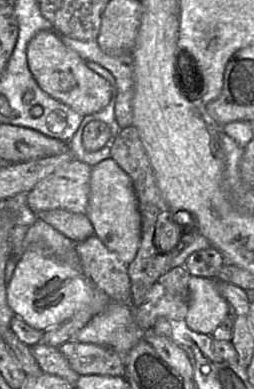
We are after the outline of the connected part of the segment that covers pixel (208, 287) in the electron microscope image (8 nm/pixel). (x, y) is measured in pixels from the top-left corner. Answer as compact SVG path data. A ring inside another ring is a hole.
M191 275L188 285L190 302L184 320L191 330L211 335L229 314L229 305L214 279Z

